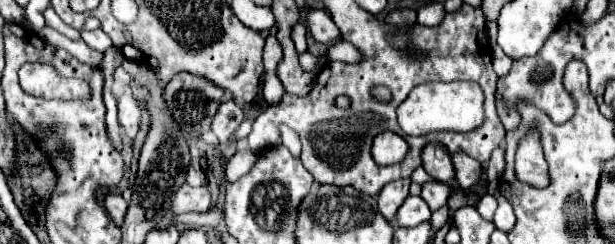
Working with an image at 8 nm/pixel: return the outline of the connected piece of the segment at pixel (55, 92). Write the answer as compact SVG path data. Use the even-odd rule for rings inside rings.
M23 64L19 70L19 84L31 96L51 99L88 99L91 88L79 78L61 78L49 64Z

